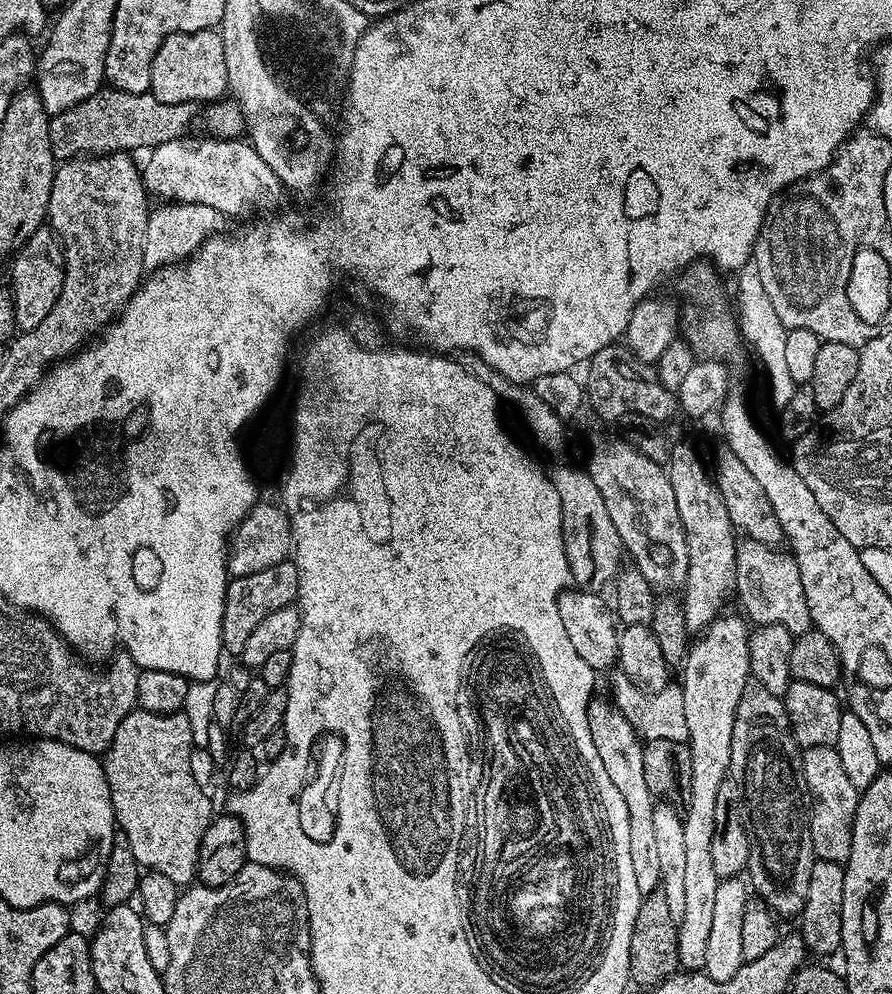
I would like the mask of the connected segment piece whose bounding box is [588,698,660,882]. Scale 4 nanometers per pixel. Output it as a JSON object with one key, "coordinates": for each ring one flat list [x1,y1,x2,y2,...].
{"coordinates":[[593,698,588,701,588,721,590,722,590,738,594,738,594,746,598,750,598,758,602,758,602,766,606,766,606,774,610,774,610,782,622,794,626,802,626,814,630,814,630,863,634,869,634,878,642,882,659,881,658,849,654,831,654,798,646,786,646,773,642,770,642,754,644,744,642,738,626,722,626,714,618,710,611,699]]}

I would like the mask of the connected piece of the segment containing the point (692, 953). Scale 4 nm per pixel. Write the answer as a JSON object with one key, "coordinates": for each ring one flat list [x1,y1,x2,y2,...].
{"coordinates":[[740,614,728,615,717,616,715,622,703,634,692,640,682,661,687,743,692,749,692,773,690,798,682,812,682,839,686,849,686,867,682,878,685,899,676,933,680,968,689,972,701,971,706,962,706,946,710,939,711,919,714,915,714,893,720,885,720,880,714,874,714,861,710,858,710,841,714,838,714,801,729,775,734,714,738,710,738,698,742,698,742,686,746,686,750,678,749,621]]}

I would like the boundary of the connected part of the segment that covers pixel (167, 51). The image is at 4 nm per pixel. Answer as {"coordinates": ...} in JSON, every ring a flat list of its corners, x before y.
{"coordinates":[[207,28,197,32,175,32,165,38,158,54,154,54,154,62,150,70,150,94,158,98,158,102,200,106,203,105,203,100,219,101,228,91,225,51,219,31]]}

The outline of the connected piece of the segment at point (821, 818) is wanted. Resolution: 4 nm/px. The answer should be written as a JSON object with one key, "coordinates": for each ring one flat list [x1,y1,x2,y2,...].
{"coordinates":[[805,747,802,752,802,774,804,775,806,795,810,801,808,829,814,854,817,860,845,865,850,858,852,827,856,813,852,808,852,795,858,789,847,777,835,747]]}

